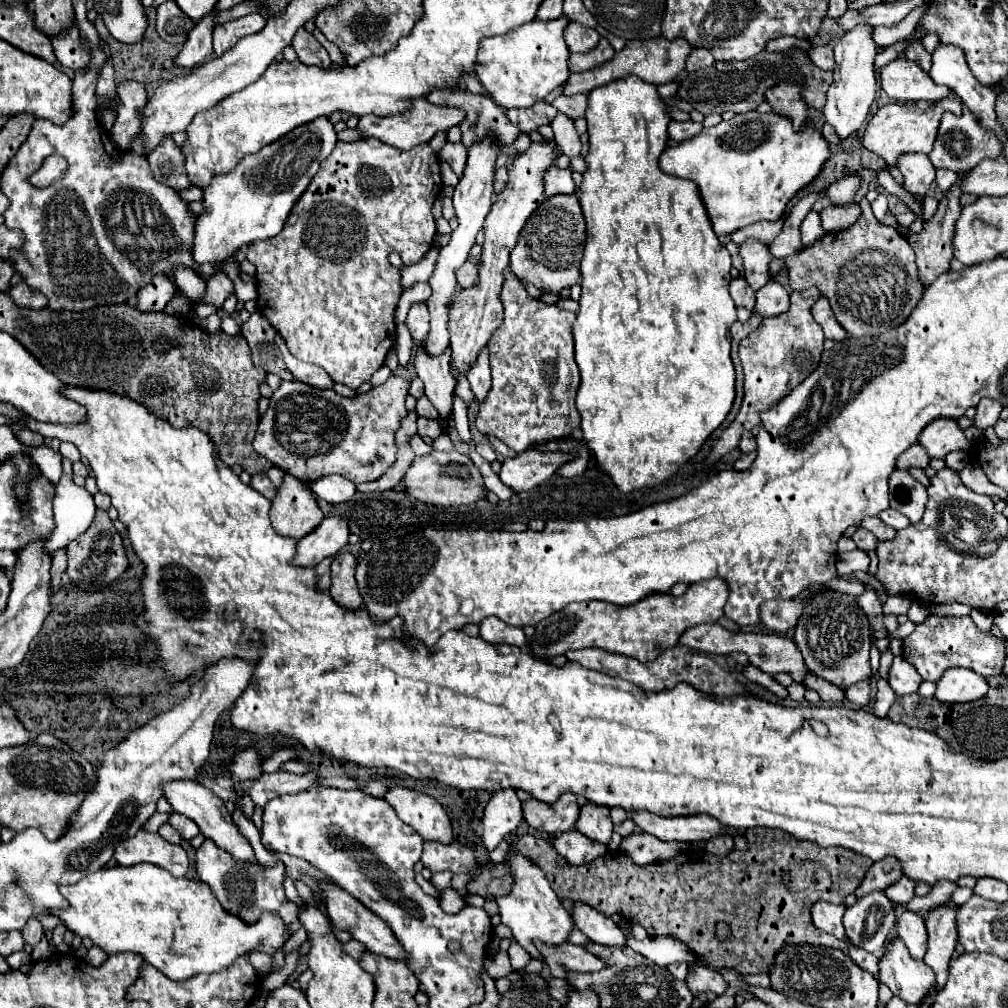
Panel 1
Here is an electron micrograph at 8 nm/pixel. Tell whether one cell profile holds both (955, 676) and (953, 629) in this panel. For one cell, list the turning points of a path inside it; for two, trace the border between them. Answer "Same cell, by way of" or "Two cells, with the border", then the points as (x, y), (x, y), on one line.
Two cells, with the border (936, 684), (943, 675), (943, 672), (950, 667), (965, 667), (986, 678)

